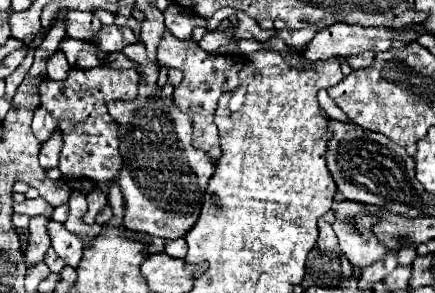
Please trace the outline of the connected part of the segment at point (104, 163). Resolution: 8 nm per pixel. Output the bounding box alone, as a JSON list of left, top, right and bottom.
[32,65,138,183]

